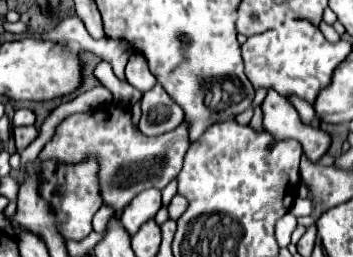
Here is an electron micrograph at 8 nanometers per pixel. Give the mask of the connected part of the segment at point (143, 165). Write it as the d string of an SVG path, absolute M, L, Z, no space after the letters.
M115 102L91 108L83 114L67 116L51 142L41 150L41 158L57 158L65 164L77 164L95 158L99 164L99 190L105 206L121 212L139 192L147 188L163 190L177 178L183 166L183 156L189 148L189 128L179 124L175 130L161 136L145 136L131 120L131 110Z

